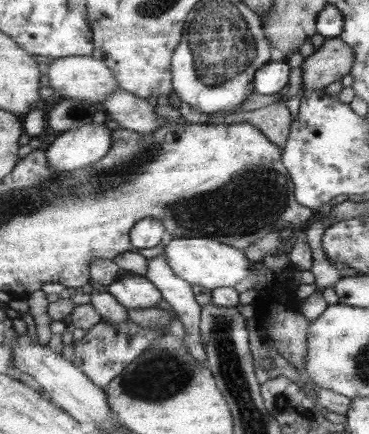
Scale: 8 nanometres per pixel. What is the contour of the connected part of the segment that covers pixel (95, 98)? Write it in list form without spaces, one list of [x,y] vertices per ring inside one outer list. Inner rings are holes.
[[[93,56],[55,58],[49,64],[48,84],[54,89],[58,98],[83,100],[101,105],[106,97],[110,96],[110,93],[114,93],[116,89],[121,88],[121,84],[118,82],[113,70],[110,70],[110,67],[106,66],[101,59]]]

